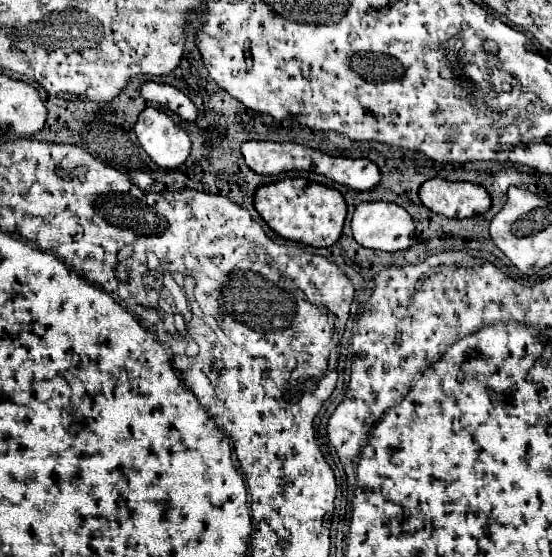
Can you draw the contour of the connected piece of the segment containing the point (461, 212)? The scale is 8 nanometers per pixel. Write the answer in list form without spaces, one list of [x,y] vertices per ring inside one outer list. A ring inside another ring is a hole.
[[[430,178],[420,186],[420,200],[432,212],[446,218],[470,218],[490,208],[490,194],[474,182],[450,182]]]

